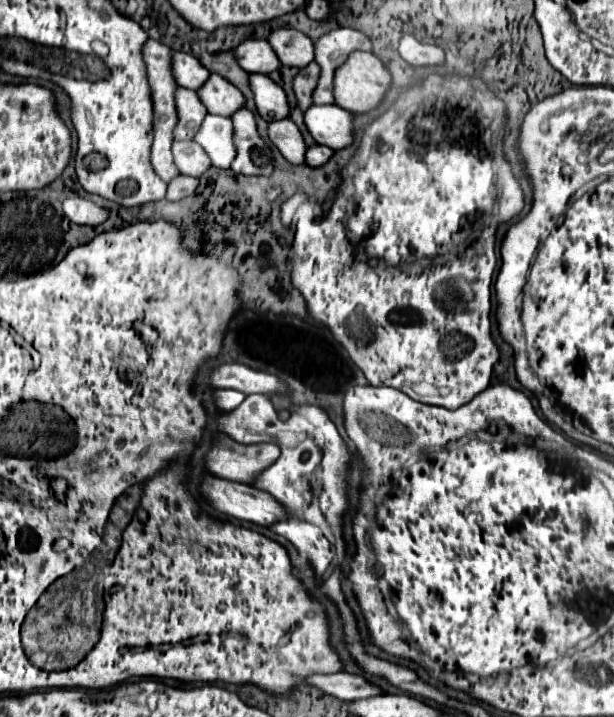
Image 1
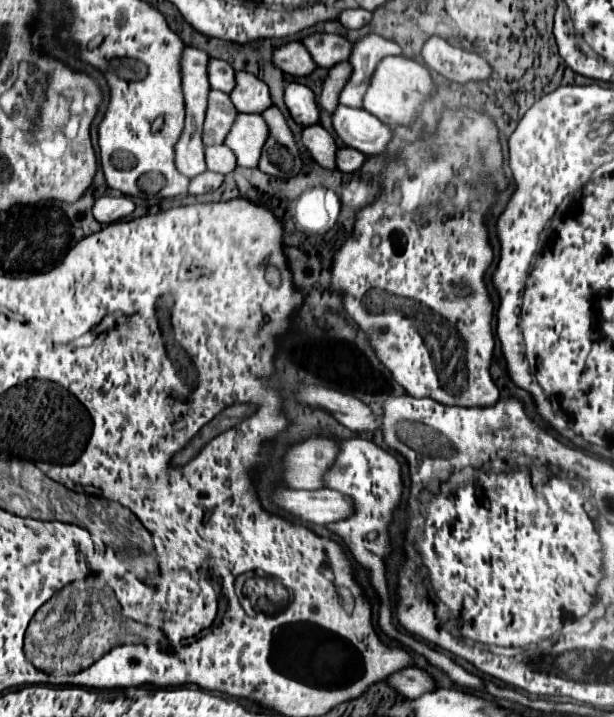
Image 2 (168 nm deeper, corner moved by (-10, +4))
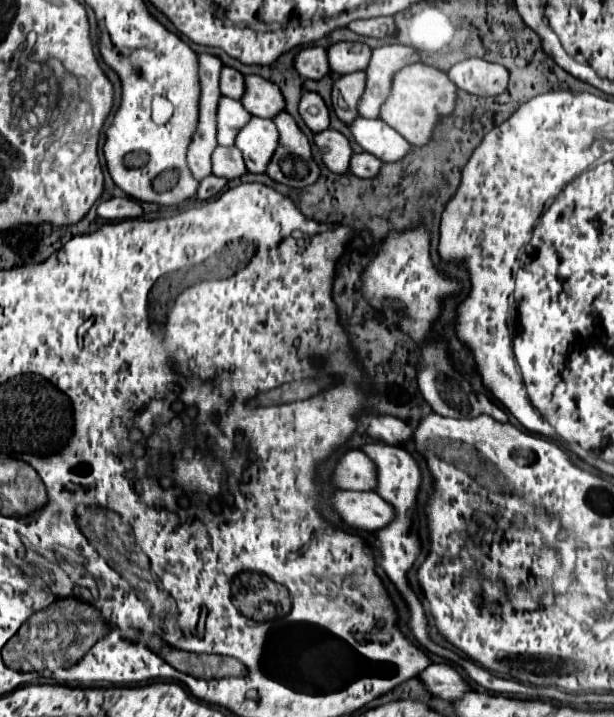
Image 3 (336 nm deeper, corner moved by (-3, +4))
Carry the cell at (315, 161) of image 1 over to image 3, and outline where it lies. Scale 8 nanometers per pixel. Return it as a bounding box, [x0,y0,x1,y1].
[349,153,383,177]

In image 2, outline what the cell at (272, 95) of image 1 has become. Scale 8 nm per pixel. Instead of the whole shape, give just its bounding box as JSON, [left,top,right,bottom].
[284,83,318,125]

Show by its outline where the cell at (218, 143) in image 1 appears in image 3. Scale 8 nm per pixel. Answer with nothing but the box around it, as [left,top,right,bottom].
[235,117,279,173]

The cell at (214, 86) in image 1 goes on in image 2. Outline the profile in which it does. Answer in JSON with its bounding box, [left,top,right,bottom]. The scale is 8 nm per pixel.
[230,71,272,113]

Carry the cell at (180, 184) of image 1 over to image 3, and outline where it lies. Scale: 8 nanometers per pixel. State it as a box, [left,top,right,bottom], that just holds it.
[197,175,227,201]

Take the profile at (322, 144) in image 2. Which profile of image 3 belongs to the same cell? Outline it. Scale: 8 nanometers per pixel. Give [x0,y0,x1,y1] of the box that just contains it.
[315,129,353,173]

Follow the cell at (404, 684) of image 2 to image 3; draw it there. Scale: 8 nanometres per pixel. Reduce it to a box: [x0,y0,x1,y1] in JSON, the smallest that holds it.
[419,663,473,701]

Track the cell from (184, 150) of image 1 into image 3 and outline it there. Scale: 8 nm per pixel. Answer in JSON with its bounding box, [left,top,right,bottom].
[213,147,247,179]

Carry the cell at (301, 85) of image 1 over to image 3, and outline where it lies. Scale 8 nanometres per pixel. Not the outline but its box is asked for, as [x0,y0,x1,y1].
[333,73,367,123]

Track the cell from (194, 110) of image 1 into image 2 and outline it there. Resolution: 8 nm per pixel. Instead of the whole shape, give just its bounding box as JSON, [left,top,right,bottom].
[204,91,236,145]

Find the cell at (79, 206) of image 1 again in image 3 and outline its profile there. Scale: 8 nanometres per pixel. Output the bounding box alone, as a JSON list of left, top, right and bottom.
[97,197,143,221]

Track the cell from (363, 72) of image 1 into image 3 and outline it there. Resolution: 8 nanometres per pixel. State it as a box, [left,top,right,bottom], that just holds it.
[381,63,457,147]

